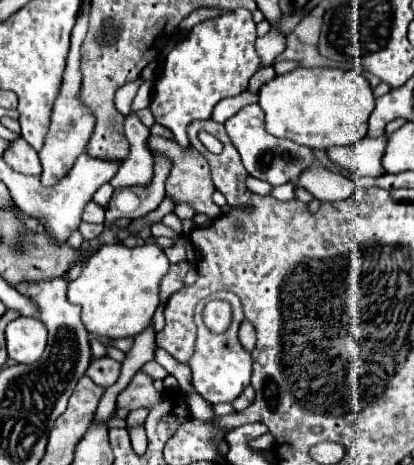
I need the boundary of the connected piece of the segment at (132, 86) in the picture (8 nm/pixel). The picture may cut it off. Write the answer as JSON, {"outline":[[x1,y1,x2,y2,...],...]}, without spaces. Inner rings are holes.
{"outline":[[140,76,139,79,126,83,126,87,118,89,118,93,116,93,116,107,118,107,118,111,122,111,124,116,130,113,132,101,142,83,143,79]]}

